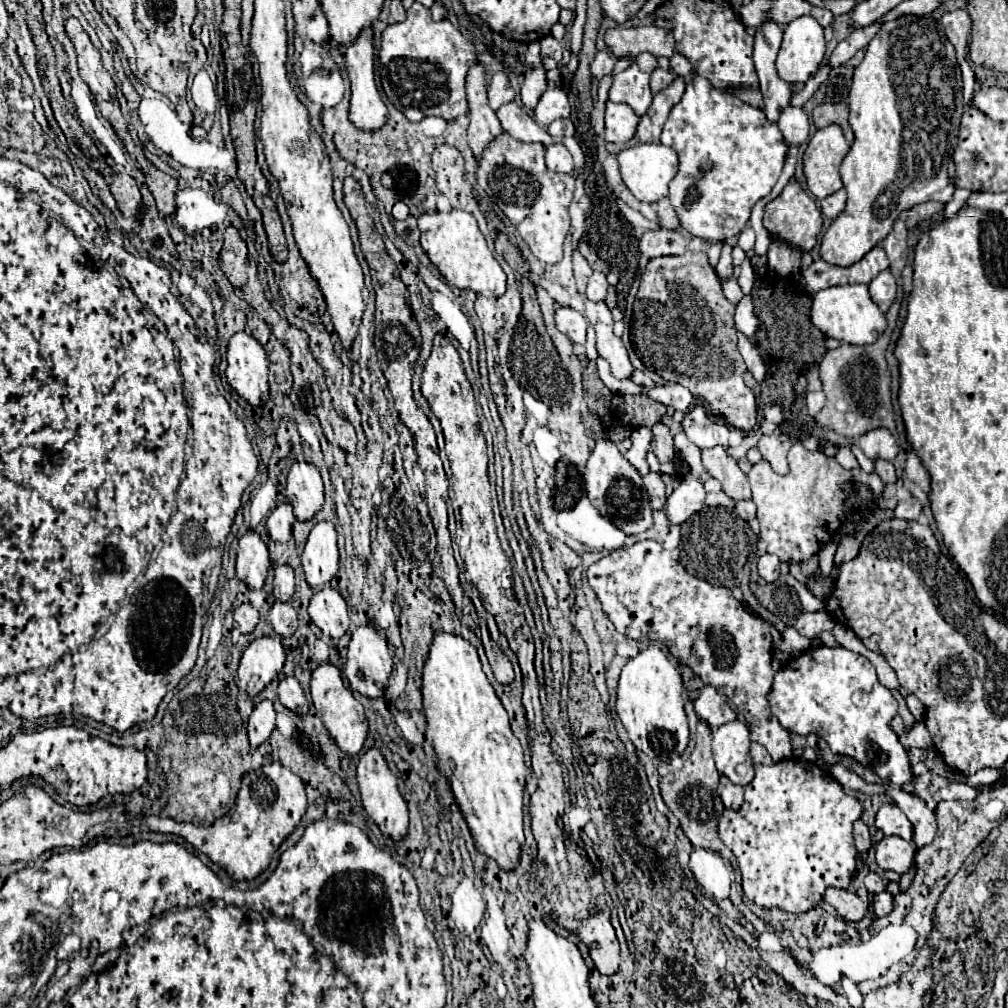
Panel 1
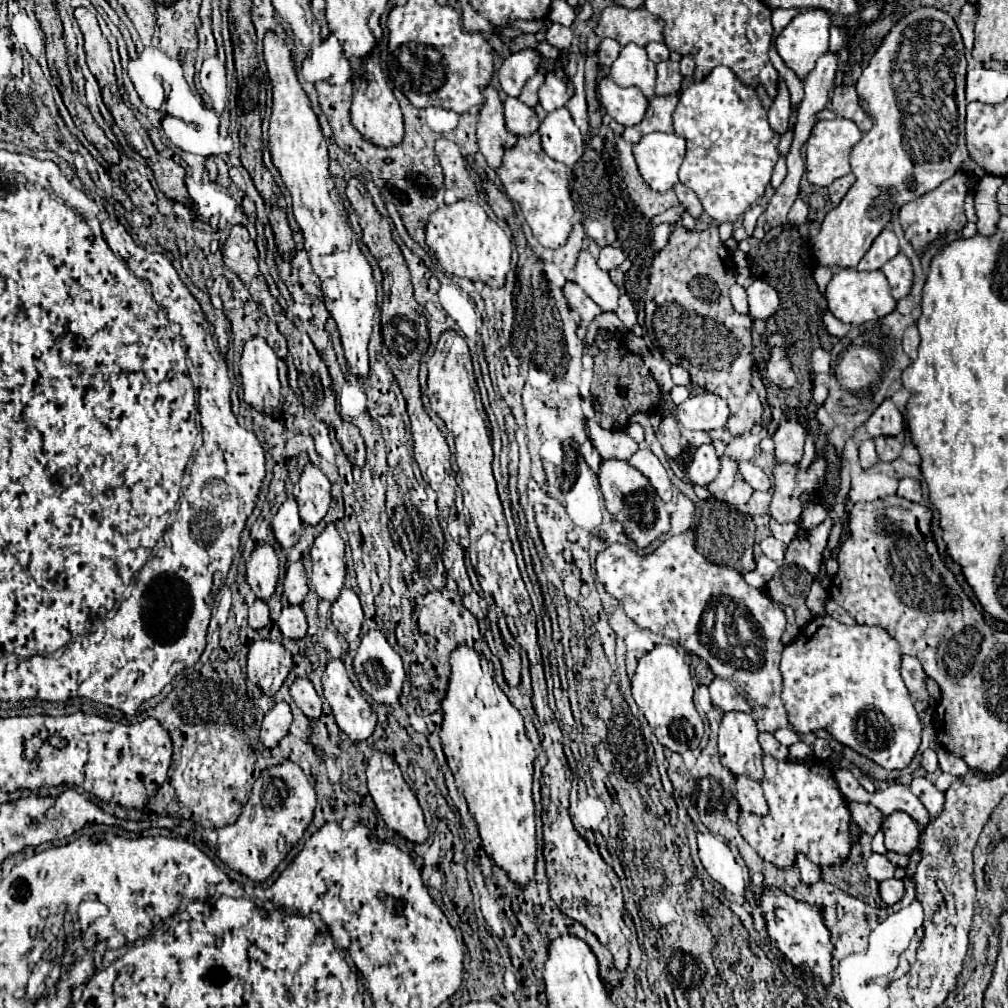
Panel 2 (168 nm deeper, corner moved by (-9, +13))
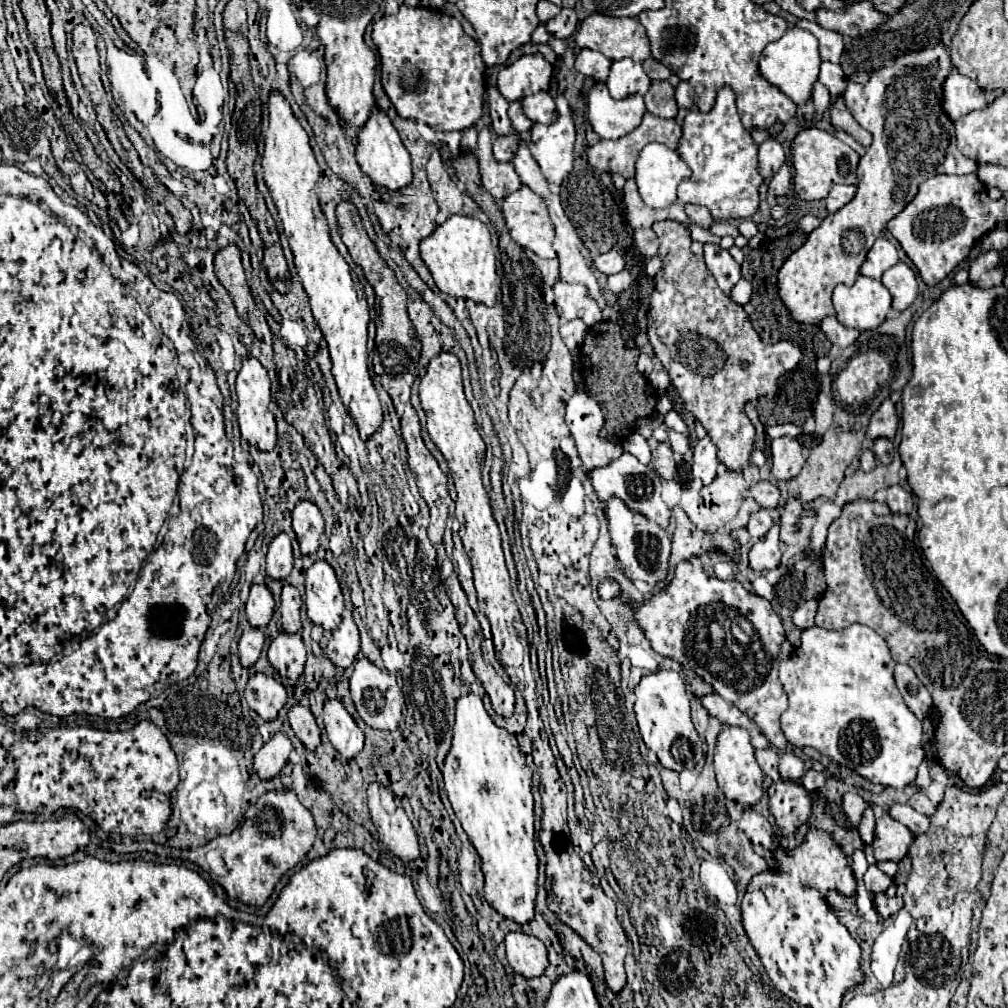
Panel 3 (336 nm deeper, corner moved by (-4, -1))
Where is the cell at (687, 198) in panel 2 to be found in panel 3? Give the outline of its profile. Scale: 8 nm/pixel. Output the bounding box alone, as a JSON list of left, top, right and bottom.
[686,205,712,229]

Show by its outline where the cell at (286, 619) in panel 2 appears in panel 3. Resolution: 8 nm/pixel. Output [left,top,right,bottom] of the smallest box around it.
[268,631,306,679]

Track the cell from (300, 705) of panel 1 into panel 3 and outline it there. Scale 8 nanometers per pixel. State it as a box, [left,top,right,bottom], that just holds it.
[288,705,320,749]

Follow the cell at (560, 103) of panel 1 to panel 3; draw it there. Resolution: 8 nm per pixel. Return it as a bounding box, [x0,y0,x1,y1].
[522,91,556,125]

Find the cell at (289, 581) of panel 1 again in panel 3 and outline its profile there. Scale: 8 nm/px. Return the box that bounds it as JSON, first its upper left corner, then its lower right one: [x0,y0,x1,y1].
[280,583,302,633]

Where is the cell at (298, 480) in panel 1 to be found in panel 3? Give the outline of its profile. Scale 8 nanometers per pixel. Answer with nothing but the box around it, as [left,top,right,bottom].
[292,501,324,553]

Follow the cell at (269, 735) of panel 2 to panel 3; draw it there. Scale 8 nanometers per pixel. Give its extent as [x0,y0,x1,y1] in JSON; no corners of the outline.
[254,731,292,779]

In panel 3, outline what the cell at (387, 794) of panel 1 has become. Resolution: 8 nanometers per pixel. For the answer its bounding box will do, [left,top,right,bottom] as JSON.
[368,783,420,861]

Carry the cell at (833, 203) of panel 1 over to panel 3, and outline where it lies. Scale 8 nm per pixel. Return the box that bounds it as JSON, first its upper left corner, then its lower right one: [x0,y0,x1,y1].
[824,185,856,213]

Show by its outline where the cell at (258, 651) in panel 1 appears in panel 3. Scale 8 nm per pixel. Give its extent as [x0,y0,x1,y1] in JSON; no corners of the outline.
[244,673,286,721]

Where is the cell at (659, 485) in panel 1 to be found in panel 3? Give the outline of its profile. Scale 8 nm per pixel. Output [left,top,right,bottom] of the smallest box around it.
[590,453,670,527]

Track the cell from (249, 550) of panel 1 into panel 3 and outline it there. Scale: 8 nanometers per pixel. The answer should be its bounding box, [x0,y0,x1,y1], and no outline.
[246,585,274,627]

